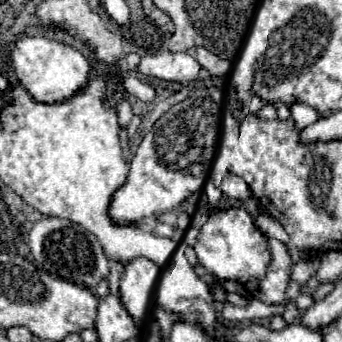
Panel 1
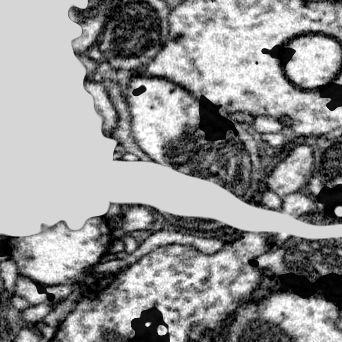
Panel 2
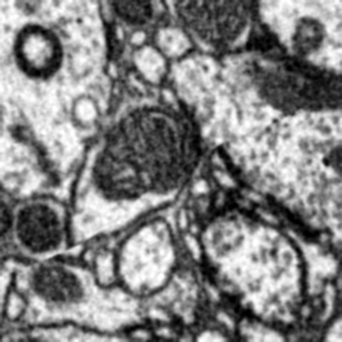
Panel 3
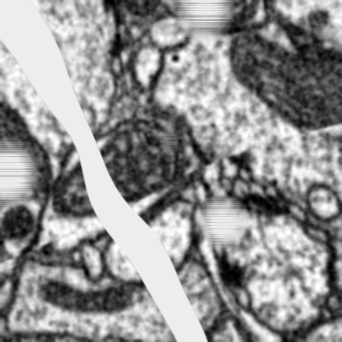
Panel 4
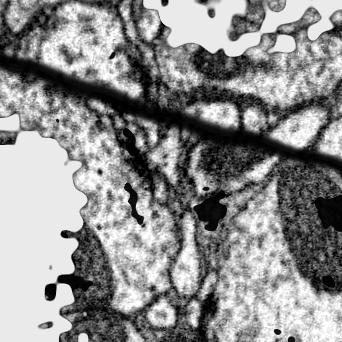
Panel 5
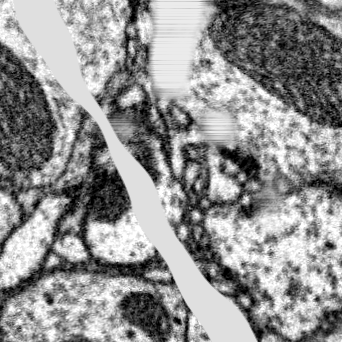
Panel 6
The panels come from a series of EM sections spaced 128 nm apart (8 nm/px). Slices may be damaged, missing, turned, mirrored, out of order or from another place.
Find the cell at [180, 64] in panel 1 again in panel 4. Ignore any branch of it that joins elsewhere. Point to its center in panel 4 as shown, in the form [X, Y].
[146, 63]

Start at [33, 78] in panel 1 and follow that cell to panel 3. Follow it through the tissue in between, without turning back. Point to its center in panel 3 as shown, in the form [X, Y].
[38, 51]

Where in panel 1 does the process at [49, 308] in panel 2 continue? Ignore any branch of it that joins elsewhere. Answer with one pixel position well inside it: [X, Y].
[266, 224]

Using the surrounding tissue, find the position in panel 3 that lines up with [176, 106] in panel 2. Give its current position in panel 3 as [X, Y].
[109, 181]

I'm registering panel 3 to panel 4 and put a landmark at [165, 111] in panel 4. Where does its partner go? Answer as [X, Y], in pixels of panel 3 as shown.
[163, 112]

